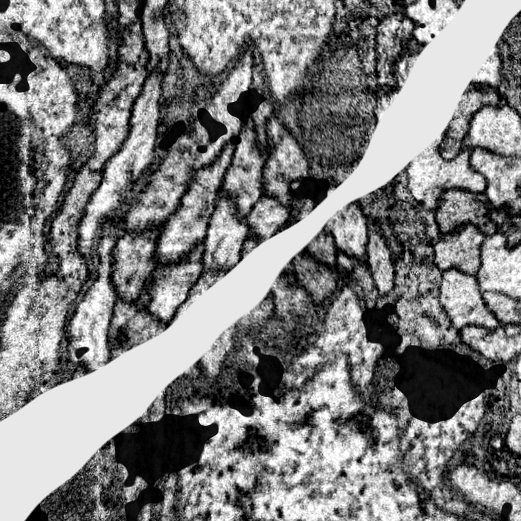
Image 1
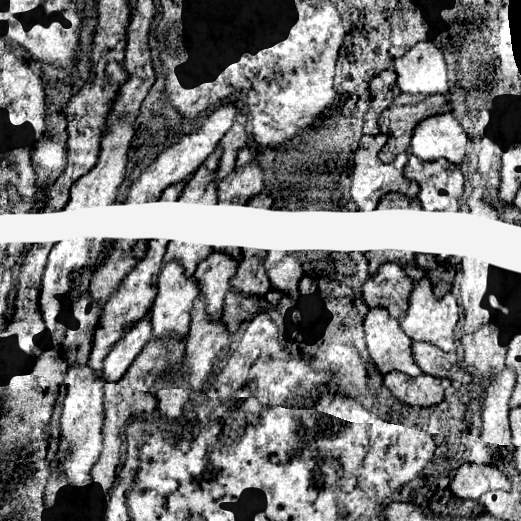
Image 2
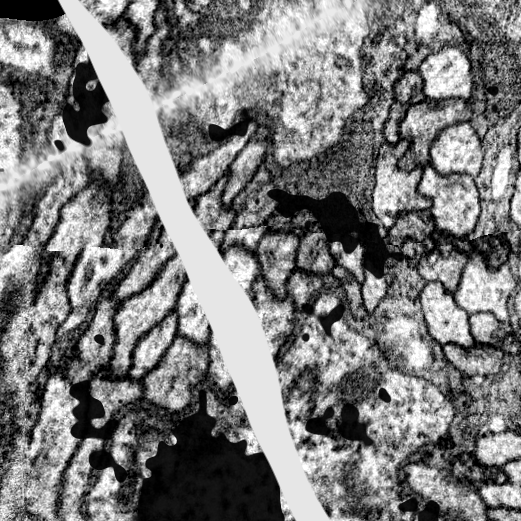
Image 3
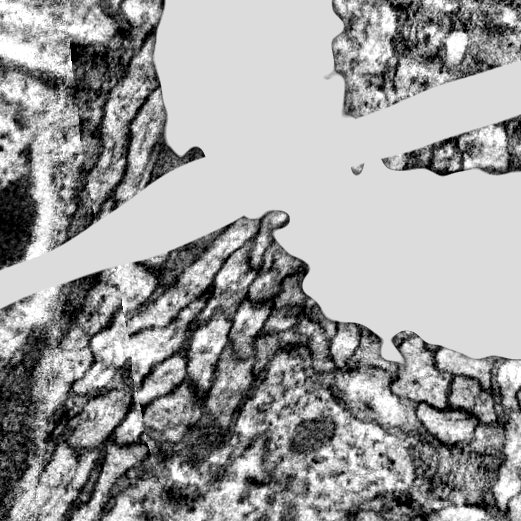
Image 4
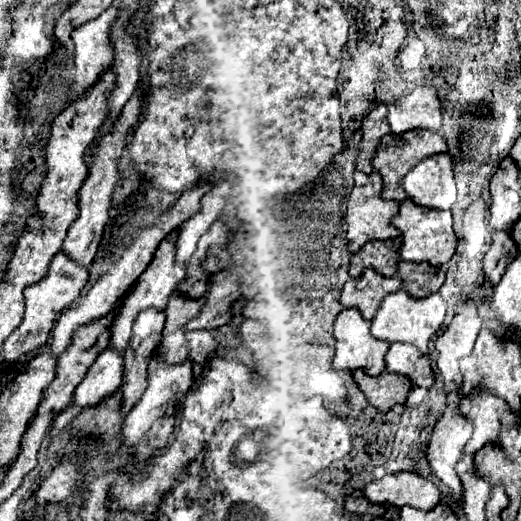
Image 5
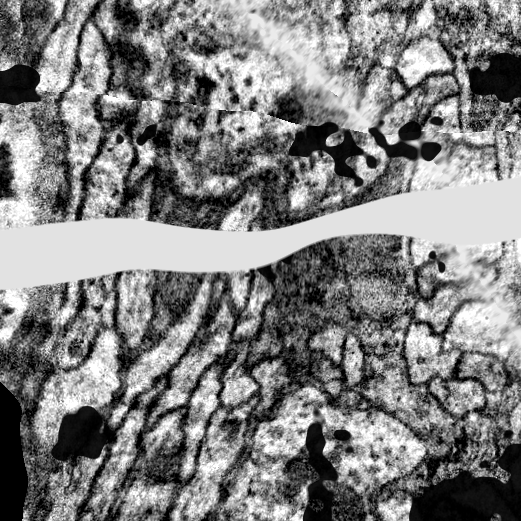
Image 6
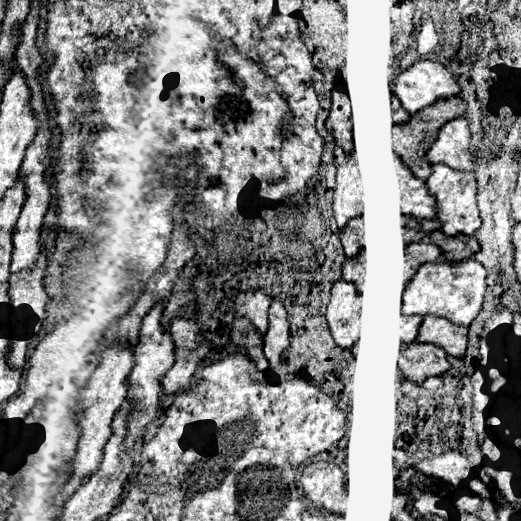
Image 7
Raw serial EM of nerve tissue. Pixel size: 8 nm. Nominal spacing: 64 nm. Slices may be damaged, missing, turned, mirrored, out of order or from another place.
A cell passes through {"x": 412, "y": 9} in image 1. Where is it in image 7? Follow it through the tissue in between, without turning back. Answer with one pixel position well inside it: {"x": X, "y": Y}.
{"x": 425, "y": 82}

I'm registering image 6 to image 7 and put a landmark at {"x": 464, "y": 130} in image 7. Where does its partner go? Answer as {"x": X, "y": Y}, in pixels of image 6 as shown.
{"x": 454, "y": 106}

